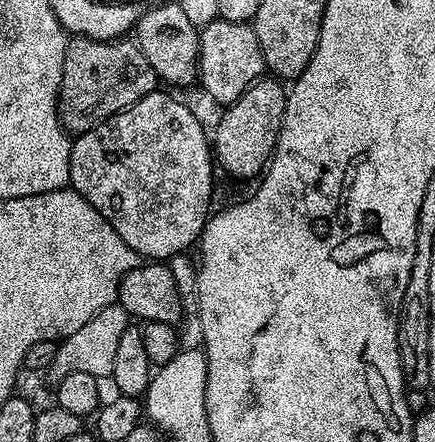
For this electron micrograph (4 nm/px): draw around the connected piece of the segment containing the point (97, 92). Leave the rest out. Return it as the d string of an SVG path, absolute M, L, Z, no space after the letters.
M77 36L67 41L58 89L58 117L67 133L82 134L157 89L155 70L148 60L144 60L140 47L133 41L126 41L130 40L101 42Z

